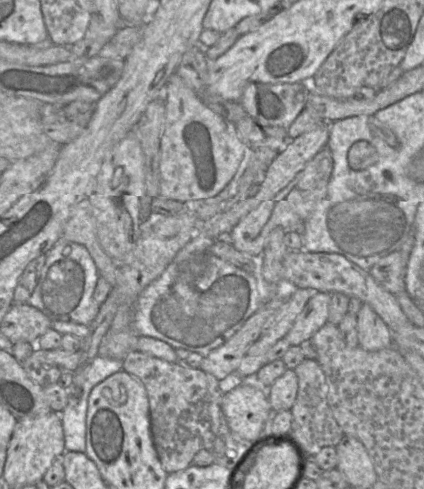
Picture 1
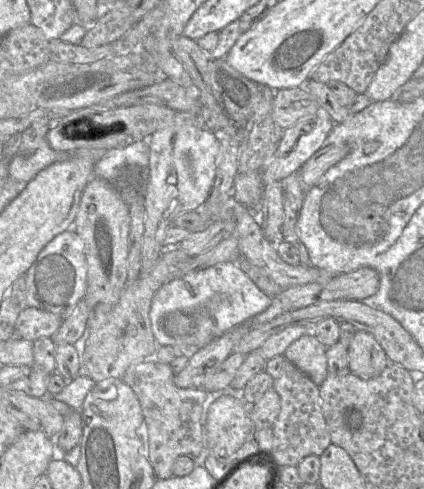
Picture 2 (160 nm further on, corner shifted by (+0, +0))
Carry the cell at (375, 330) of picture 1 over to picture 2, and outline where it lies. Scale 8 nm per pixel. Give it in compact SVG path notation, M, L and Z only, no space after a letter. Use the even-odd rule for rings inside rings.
M357 331L348 347L348 368L355 376L367 380L381 374L389 359L378 341L368 332Z

